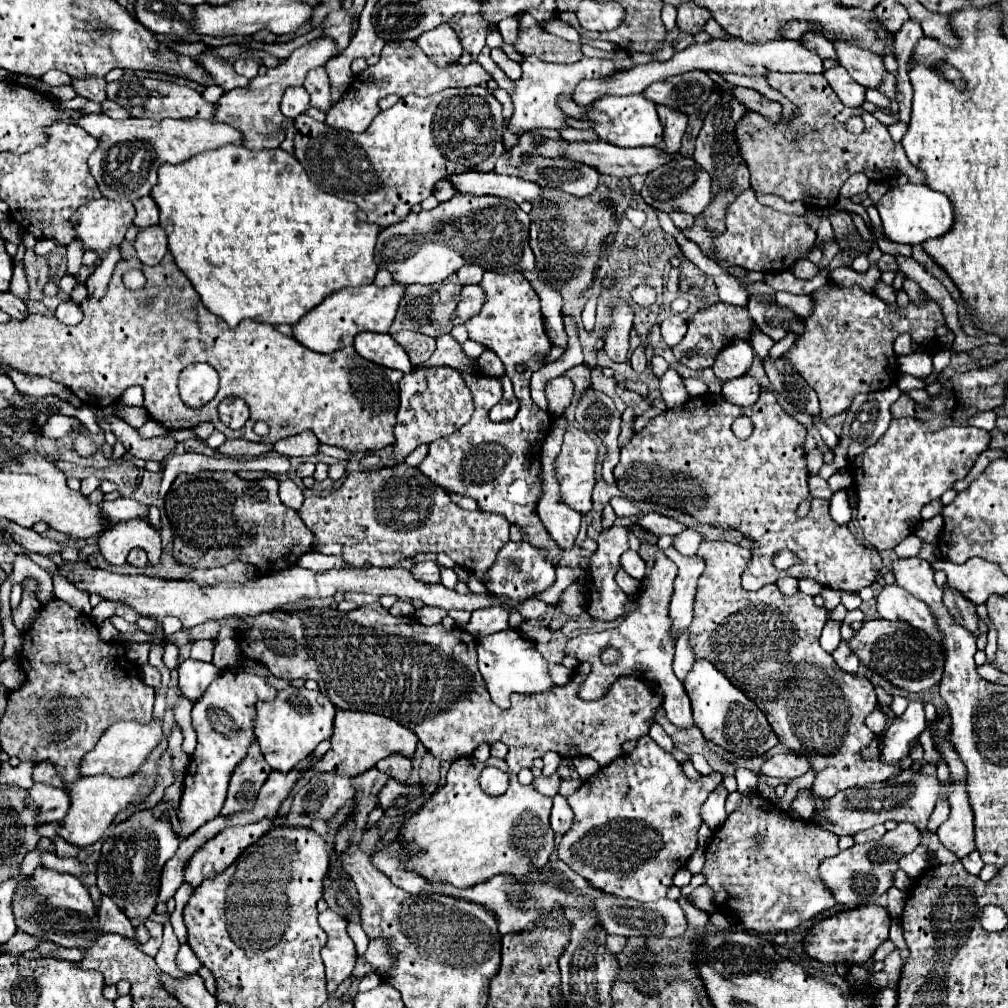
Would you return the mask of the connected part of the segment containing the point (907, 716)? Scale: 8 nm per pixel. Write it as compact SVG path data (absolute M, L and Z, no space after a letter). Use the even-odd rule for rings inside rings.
M920 698L910 700L906 712L902 716L896 716L886 734L882 736L884 760L898 762L906 758L910 754L910 742L916 740L924 728L926 728L924 702Z

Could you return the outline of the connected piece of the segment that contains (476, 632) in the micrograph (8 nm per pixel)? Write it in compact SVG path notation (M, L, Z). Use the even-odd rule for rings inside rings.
M500 606L480 608L480 610L472 612L472 618L470 618L466 630L476 638L484 638L494 632L502 632L502 630L510 628L508 616L510 616L510 612Z

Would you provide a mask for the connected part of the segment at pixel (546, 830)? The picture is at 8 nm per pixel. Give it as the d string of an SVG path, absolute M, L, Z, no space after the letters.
M466 756L460 760L454 760L448 776L446 786L438 788L432 794L432 800L428 800L402 828L402 842L412 846L412 860L406 862L406 868L422 872L428 880L442 880L450 882L458 888L468 888L472 884L478 884L480 880L488 880L488 876L496 876L500 872L508 872L516 876L516 880L528 880L528 870L542 868L550 854L554 852L554 832L550 828L550 810L552 810L552 798L542 796L536 792L532 784L524 786L518 782L516 776L510 778L508 792L502 796L490 796L480 788L480 772L486 766L496 766L500 770L508 770L504 760L488 758L488 762L480 764L474 756Z

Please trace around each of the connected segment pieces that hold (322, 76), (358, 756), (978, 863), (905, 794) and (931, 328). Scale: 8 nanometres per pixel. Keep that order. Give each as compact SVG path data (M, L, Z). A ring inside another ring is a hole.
M312 68L306 76L304 88L310 92L310 104L320 108L320 110L328 110L330 104L330 82L328 82L328 74L326 68Z
M336 710L336 720L334 720L334 734L330 738L332 746L330 750L320 758L320 760L308 770L303 778L299 780L288 798L281 804L278 818L284 817L289 813L292 800L298 791L308 784L311 778L320 772L350 772L350 774L362 774L366 770L370 770L372 766L376 766L378 760L382 760L384 756L392 754L392 752L400 752L408 758L412 758L418 738L412 730L396 724L390 718L384 718L380 714L372 714L372 712L354 712L354 710Z
M974 850L974 852L970 852L968 856L964 856L962 858L962 864L964 864L964 868L970 872L970 874L980 874L980 870L982 870L982 866L984 866L984 862L982 862L982 858L980 858L980 854Z
M910 768L910 770L904 770L886 782L872 782L872 784L864 784L864 786L846 788L844 792L838 792L830 800L826 800L828 808L820 810L820 812L830 820L824 828L828 828L830 832L834 832L838 836L868 830L874 824L884 824L886 820L910 822L922 834L920 846L932 850L942 864L948 864L948 862L954 862L956 856L952 852L946 852L946 848L940 844L940 840L936 840L936 834L928 830L928 820L930 820L930 814L934 812L934 806L940 800L940 796L942 796L942 800L948 800L950 788L952 788L952 778L942 782L934 774L926 774L924 770Z
M832 282L812 292L810 298L812 310L808 316L800 318L790 310L780 310L772 320L766 320L766 326L792 332L792 320L802 324L804 332L794 334L796 340L782 358L816 390L824 420L844 412L858 392L884 390L896 384L900 368L892 344L898 334L908 332L926 352L938 350L936 328L944 326L944 314L932 298L898 306L896 302L888 304L876 294L864 292L860 286L844 288Z

